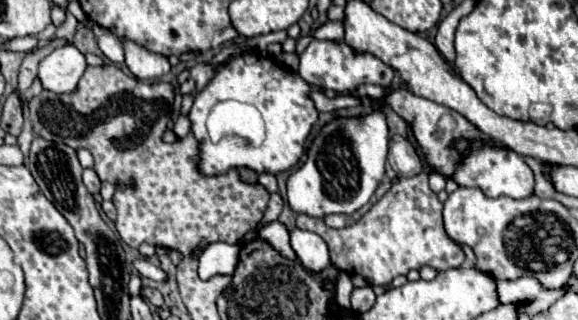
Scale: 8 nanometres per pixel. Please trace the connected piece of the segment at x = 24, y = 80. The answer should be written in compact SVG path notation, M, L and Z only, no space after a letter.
M52 41L50 45L26 55L26 59L20 65L20 75L18 75L18 95L20 95L22 103L26 103L26 91L30 89L30 85L34 83L34 79L38 75L38 63L40 63L40 59L44 59L44 53L52 53L56 47L62 47L62 45L66 45L66 41Z

